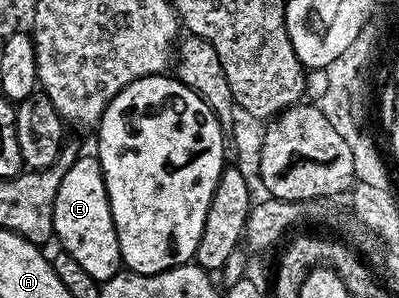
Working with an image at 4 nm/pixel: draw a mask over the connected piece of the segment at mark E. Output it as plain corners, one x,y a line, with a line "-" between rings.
79,154
68,173
64,173
60,189
56,189
54,234
57,242
62,242
63,249
74,258
75,265
90,279
105,281
117,274
123,266
104,173
93,154

